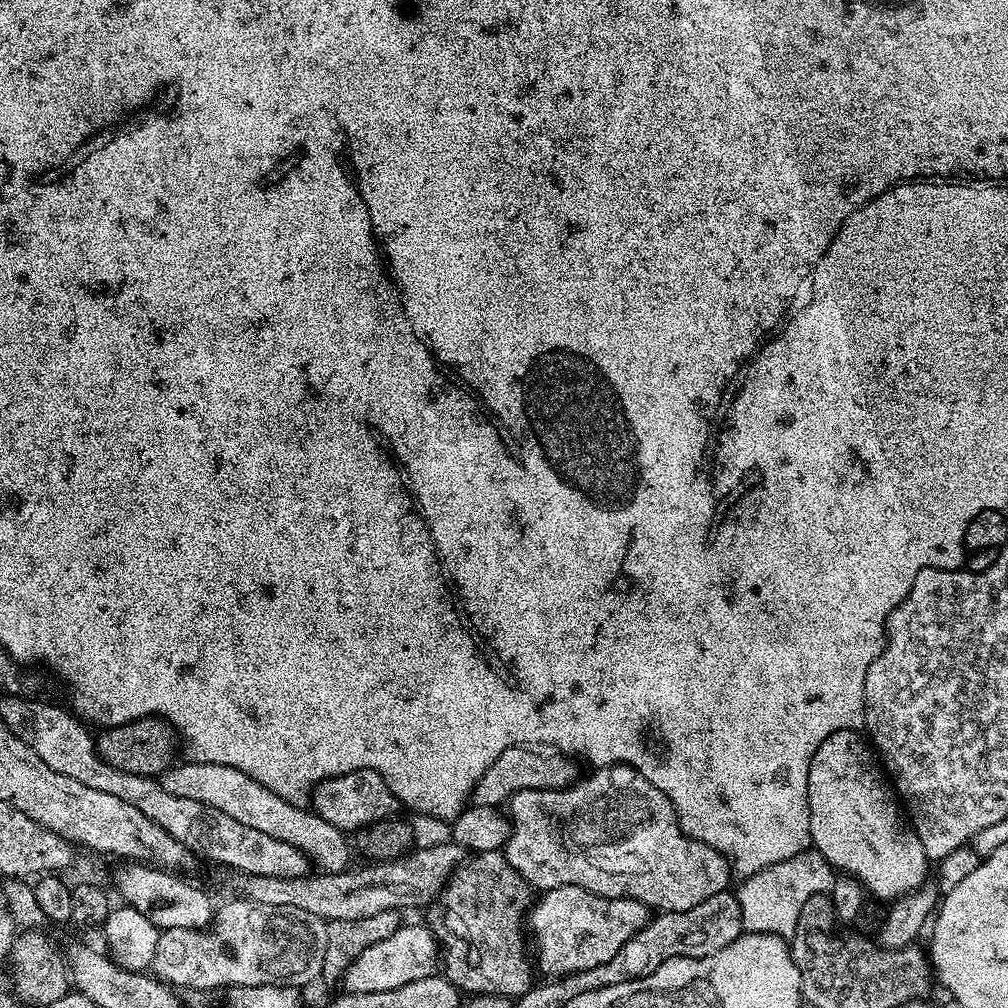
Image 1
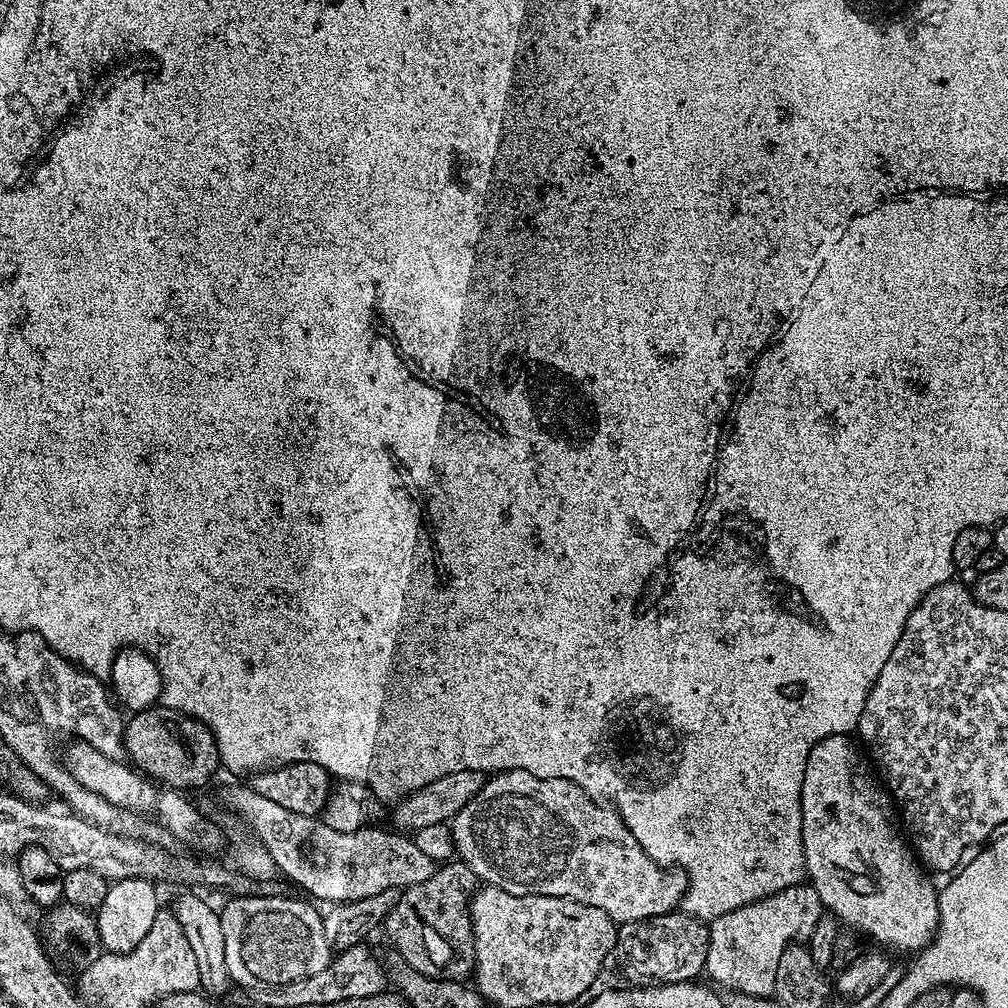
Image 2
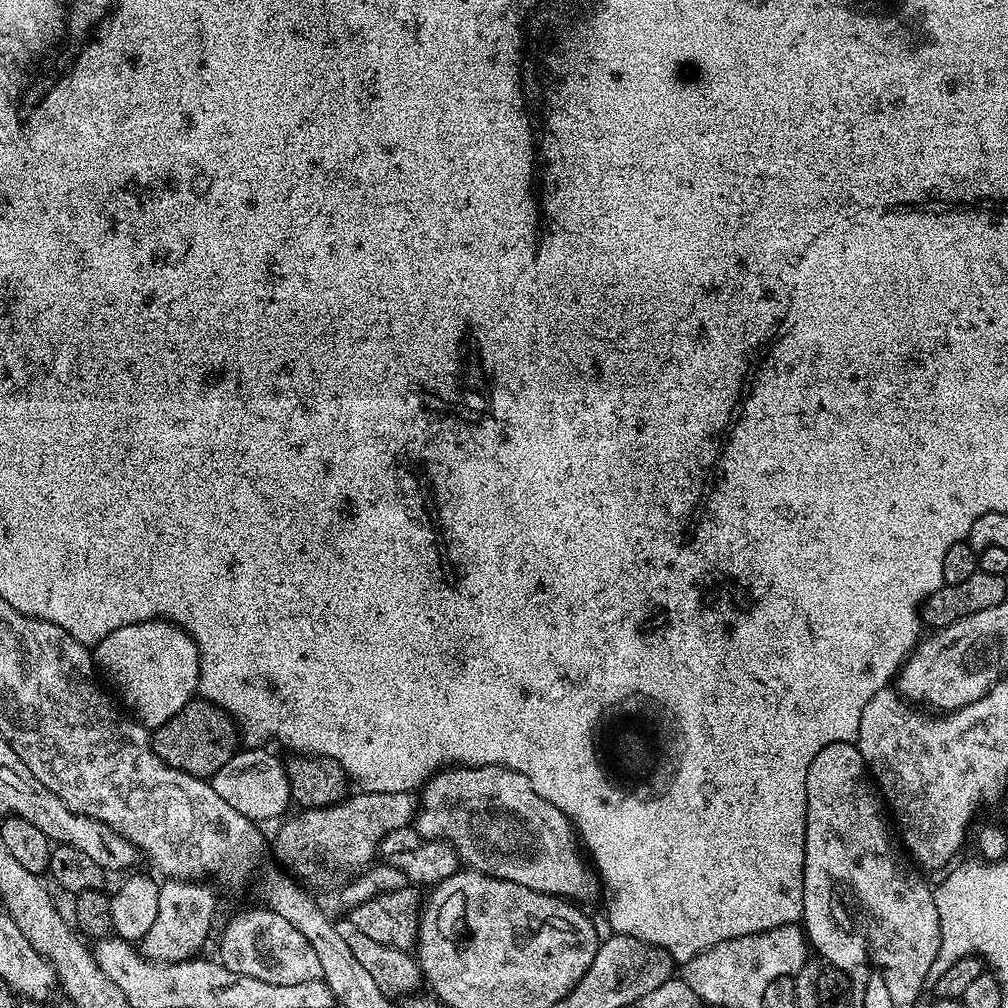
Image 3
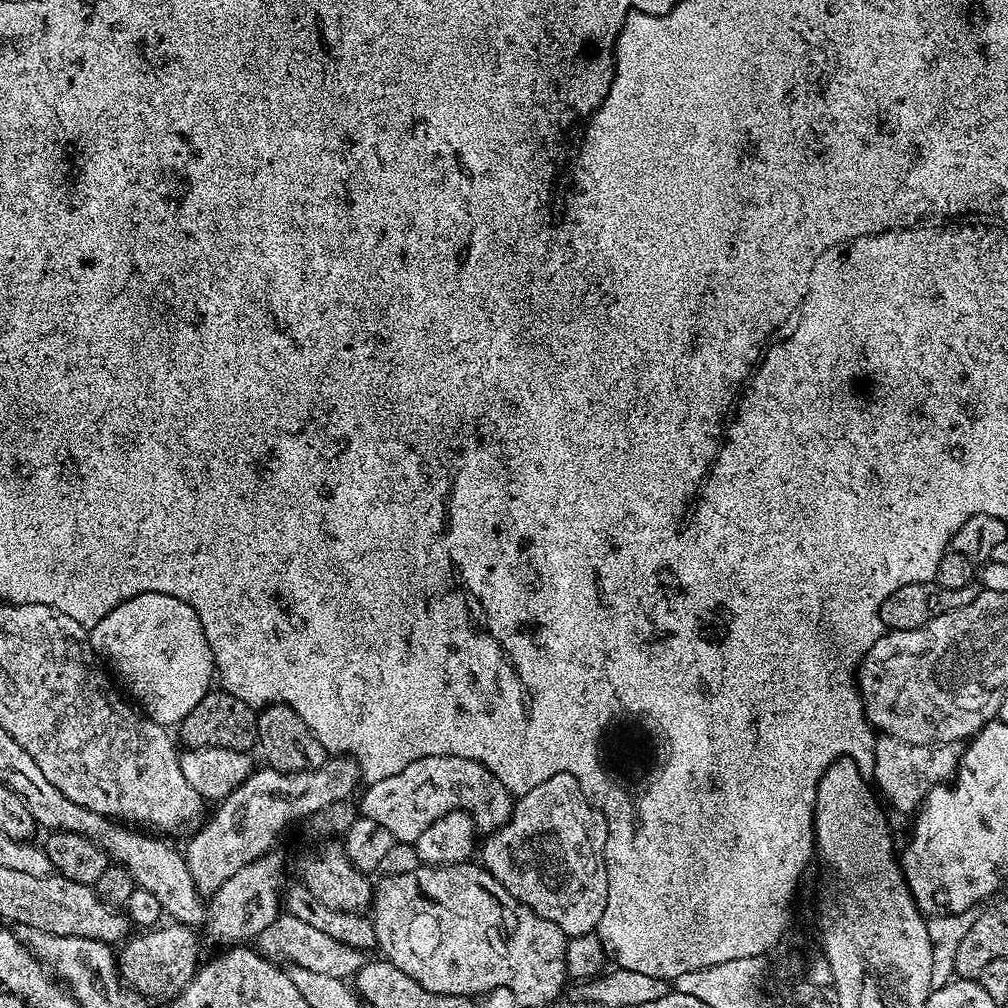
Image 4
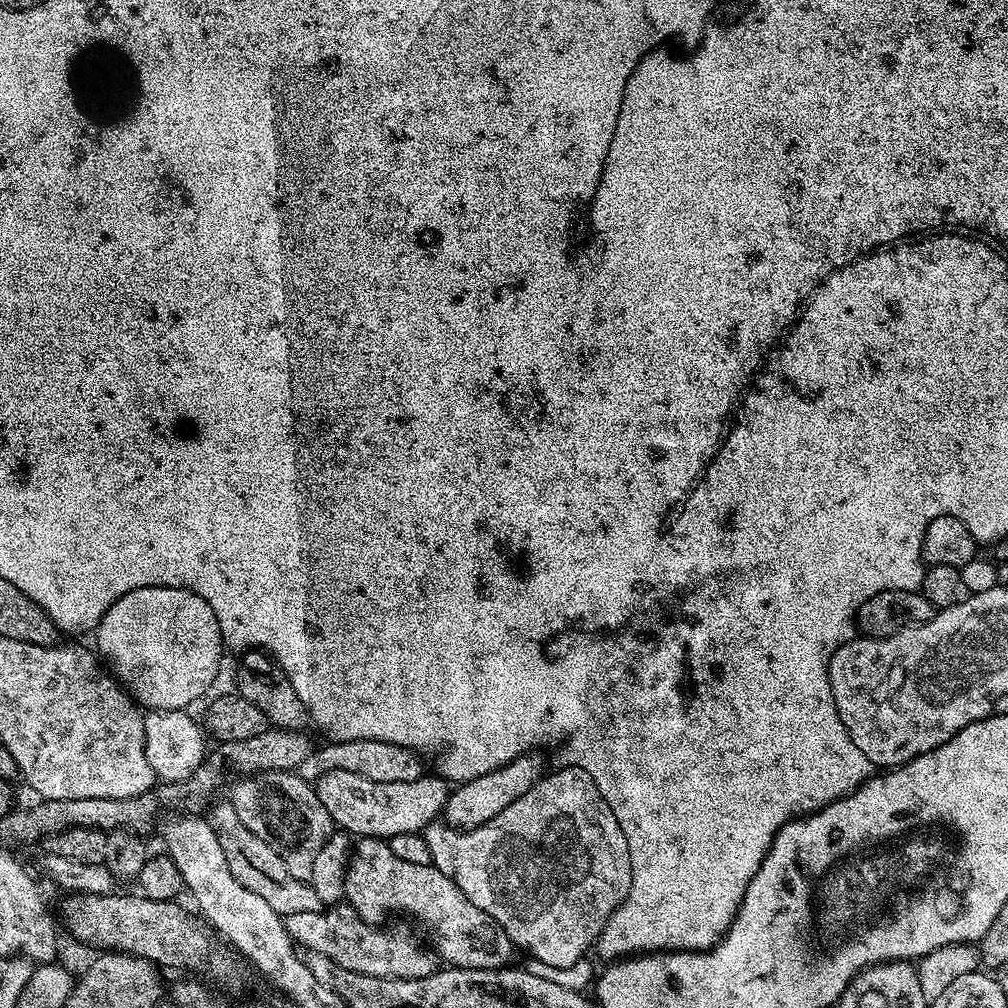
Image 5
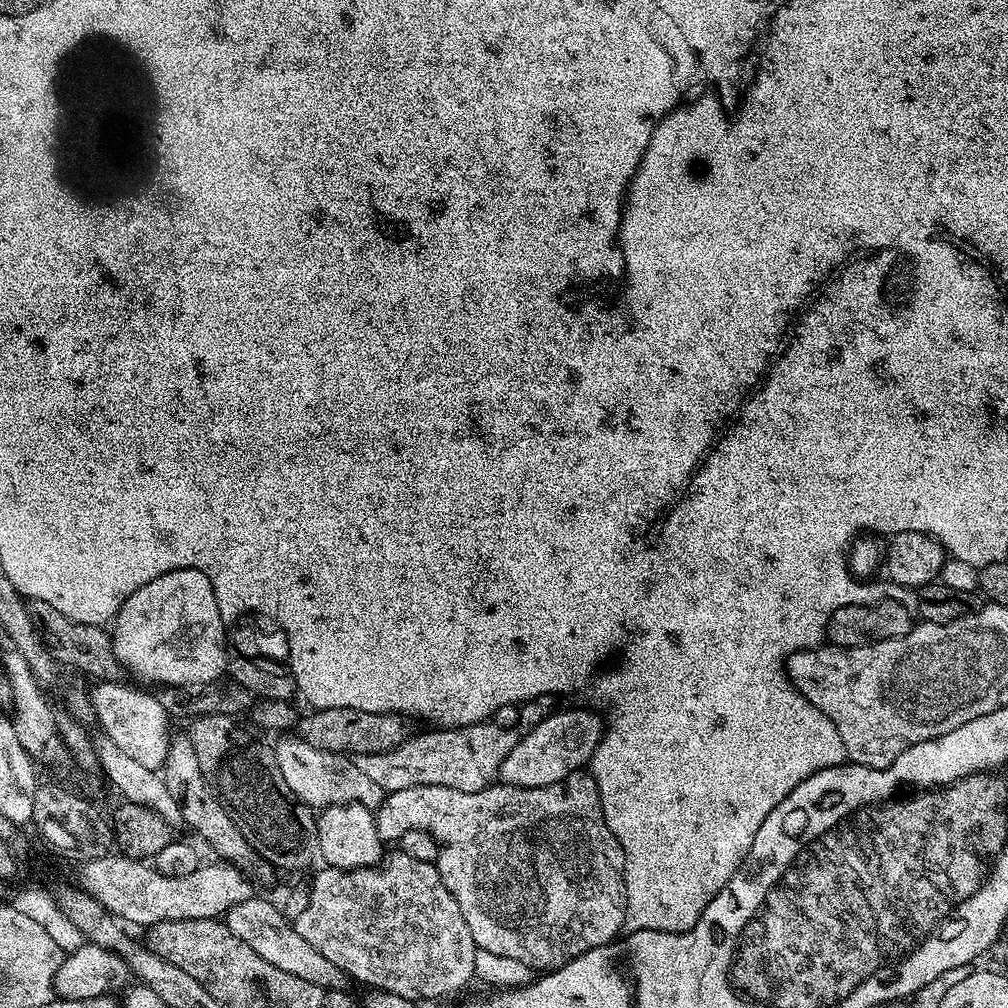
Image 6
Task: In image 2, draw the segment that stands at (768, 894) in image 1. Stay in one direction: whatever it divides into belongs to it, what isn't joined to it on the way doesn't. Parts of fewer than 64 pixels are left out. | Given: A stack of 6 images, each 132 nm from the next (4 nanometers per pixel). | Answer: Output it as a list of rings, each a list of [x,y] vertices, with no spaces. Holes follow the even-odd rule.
[[[810,884],[787,887],[778,894],[719,915],[708,926],[705,973],[728,988],[727,991],[771,997],[775,993],[778,962],[782,954],[798,939],[809,939],[823,915],[821,898]]]

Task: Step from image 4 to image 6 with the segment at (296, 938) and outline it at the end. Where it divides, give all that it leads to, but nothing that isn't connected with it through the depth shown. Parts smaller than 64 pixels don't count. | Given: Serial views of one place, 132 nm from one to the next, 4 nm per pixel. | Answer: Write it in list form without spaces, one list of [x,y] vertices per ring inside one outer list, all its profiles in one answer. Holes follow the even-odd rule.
[[[401,850],[394,852],[393,856],[392,853],[385,855],[379,865],[374,868],[321,867],[322,870],[317,874],[316,881],[310,884],[306,906],[302,910],[302,914],[298,914],[298,918],[294,923],[298,934],[302,934],[302,938],[306,938],[306,942],[310,942],[310,946],[314,946],[314,950],[318,950],[318,954],[323,954],[330,962],[334,962],[334,966],[338,966],[345,977],[353,976],[358,983],[369,984],[367,986],[369,989],[393,992],[402,998],[410,998],[417,1002],[436,1000],[439,996],[448,996],[451,992],[466,987],[468,983],[473,983],[476,974],[476,954],[478,949],[474,938],[470,934],[470,926],[466,926],[466,918],[462,918],[462,910],[458,910],[458,902],[454,902],[454,894],[450,894],[450,890],[446,890],[446,882],[442,882],[435,863],[410,858],[410,855]]]

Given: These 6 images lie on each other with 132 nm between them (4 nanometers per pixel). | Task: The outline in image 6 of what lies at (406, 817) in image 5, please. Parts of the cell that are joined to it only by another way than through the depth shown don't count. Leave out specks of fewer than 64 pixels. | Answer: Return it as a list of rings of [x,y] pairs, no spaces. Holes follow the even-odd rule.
[[[284,734],[275,741],[276,765],[286,778],[286,786],[313,810],[323,810],[335,804],[361,804],[373,810],[379,809],[385,798],[385,790],[366,778],[362,770],[345,753],[327,752],[310,746],[295,734]]]

